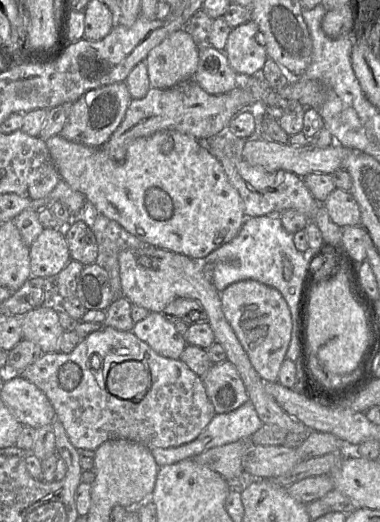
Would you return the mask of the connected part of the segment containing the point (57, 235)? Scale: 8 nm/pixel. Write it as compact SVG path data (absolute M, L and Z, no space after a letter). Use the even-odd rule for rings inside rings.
M44 228L30 246L31 277L56 277L70 260L64 230Z

